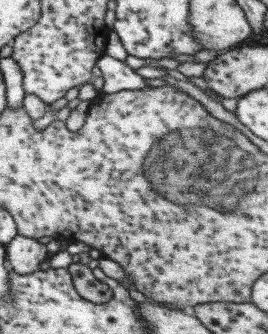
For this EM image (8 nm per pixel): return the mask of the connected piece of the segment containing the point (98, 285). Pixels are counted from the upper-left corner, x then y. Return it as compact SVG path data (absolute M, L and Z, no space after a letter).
M71 263L67 266L71 284L79 297L95 304L109 301L112 296L111 288L103 282L99 282L93 274L92 269L87 265Z

